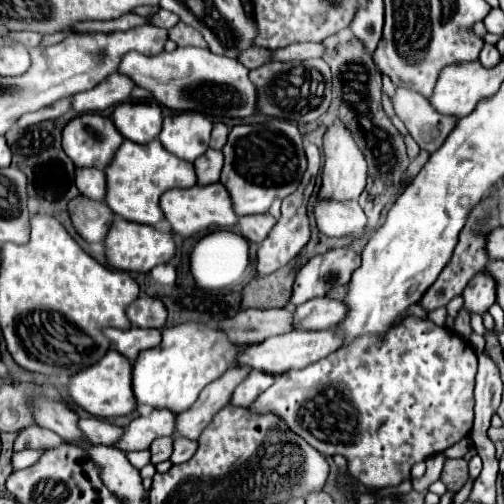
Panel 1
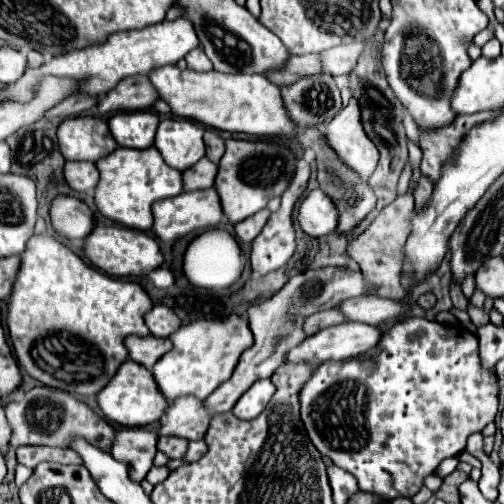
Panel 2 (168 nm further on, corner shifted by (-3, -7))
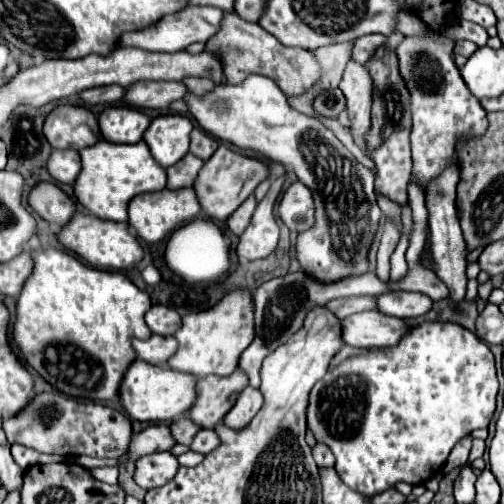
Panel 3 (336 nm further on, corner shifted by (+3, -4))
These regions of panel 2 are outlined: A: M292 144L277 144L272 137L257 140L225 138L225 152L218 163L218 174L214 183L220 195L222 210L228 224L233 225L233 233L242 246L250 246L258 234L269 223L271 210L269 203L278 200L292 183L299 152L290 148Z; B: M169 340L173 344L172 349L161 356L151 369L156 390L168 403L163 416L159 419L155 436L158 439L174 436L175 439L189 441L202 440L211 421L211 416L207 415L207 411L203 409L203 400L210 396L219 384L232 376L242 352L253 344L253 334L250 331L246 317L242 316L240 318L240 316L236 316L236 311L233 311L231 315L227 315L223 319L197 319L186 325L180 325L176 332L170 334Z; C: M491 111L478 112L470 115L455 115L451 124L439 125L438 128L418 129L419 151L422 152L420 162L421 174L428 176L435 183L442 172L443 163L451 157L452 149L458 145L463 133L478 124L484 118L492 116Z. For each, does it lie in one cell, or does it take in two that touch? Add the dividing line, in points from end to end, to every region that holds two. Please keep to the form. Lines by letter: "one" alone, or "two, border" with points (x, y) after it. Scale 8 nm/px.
A: two, border (268, 207), (256, 211), (233, 225)
B: two, border (202, 401), (187, 395), (175, 398), (168, 404)
C: one

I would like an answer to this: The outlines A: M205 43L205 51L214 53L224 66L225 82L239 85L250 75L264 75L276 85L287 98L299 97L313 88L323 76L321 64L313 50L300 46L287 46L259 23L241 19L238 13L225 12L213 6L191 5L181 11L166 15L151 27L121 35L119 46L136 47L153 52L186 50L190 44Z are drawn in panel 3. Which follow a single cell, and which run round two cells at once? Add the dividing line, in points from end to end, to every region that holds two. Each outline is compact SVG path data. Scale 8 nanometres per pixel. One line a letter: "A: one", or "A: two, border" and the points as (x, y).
A: two, border (225, 12), (219, 29), (205, 43)

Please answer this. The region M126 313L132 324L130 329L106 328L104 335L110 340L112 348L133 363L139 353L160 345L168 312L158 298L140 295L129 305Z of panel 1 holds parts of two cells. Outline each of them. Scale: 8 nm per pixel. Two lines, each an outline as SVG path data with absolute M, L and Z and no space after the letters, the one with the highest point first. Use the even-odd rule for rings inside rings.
M141 296L126 309L132 326L165 328L168 312L165 304L153 296Z
M131 326L130 329L106 328L104 335L110 340L112 348L124 355L127 360L136 360L144 350L160 345L162 328L141 328Z

